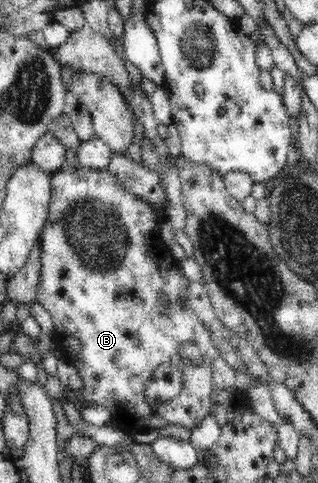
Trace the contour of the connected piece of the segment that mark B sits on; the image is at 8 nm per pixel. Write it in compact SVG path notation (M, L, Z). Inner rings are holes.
M79 164L77 167L64 167L62 169L56 170L51 175L51 188L52 195L48 218L46 224L44 225L42 233L39 235L39 246L40 246L40 279L36 288L37 300L45 307L45 309L50 313L51 318L55 326L55 332L52 335L52 341L57 346L57 349L61 351L64 356L63 359L74 365L80 373L80 378L84 380L84 389L80 391L71 391L69 387L64 387L61 395L61 402L63 398L67 397L69 399L68 403L74 404L76 409L87 408L90 404L96 405L100 404L104 406L111 415L111 421L118 429L122 429L130 435L138 432L144 432L148 430L153 430L156 428L166 427L167 425L182 425L190 430L196 429L202 420L210 414L210 407L212 407L212 365L214 361L219 357L220 351L218 346L214 346L214 340L210 336L210 330L204 322L200 321L200 317L196 316L194 309L188 303L189 291L188 285L190 285L190 280L182 274L182 268L180 268L178 262L172 257L168 246L161 243L159 238L159 211L156 208L150 208L150 204L146 204L146 201L142 202L142 199L134 194L128 192L122 184L112 175L107 169L102 169L102 171L97 171L96 169L85 169ZM160 292L166 292L168 296L168 306L170 306L170 313L160 313L157 310L157 297ZM185 299L186 305L180 306L180 301ZM196 342L205 353L205 363L201 366L193 366L192 363L184 364L179 351L188 343ZM164 364L169 364L170 366L179 369L180 374L183 375L183 386L181 387L180 393L170 401L158 402L152 404L152 402L147 401L147 396L145 393L146 383L151 379L152 373L156 371L160 366Z

